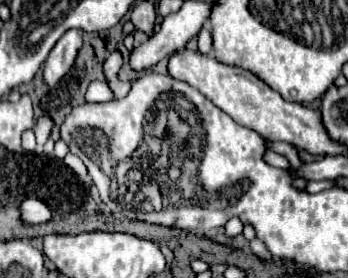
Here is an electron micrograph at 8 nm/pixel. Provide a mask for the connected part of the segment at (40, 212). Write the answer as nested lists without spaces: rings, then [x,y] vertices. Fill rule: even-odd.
[[[26,199],[20,205],[20,211],[22,211],[24,223],[46,223],[52,219],[52,213],[48,206],[38,199]]]

